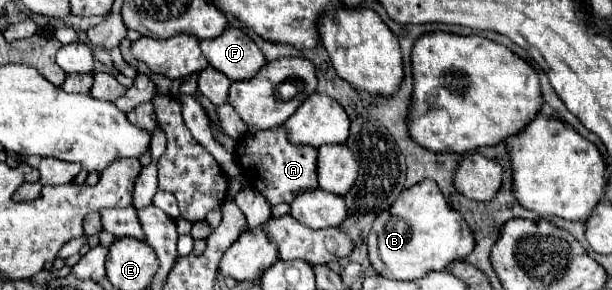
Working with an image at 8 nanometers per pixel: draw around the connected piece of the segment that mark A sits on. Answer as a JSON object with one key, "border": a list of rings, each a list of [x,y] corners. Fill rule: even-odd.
{"border":[[[283,127],[267,129],[265,133],[259,131],[257,135],[239,139],[237,157],[243,177],[267,199],[271,207],[279,203],[291,203],[299,193],[317,189],[317,149],[307,145],[291,145],[283,133]]]}

